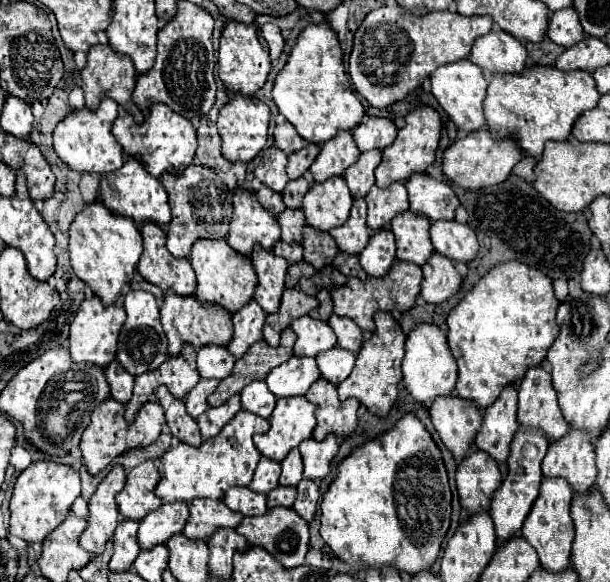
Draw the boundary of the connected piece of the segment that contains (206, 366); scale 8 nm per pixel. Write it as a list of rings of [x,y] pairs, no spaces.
[[[205,345],[197,349],[197,369],[201,377],[211,377],[211,379],[225,379],[233,365],[235,357],[227,351],[225,345]]]

